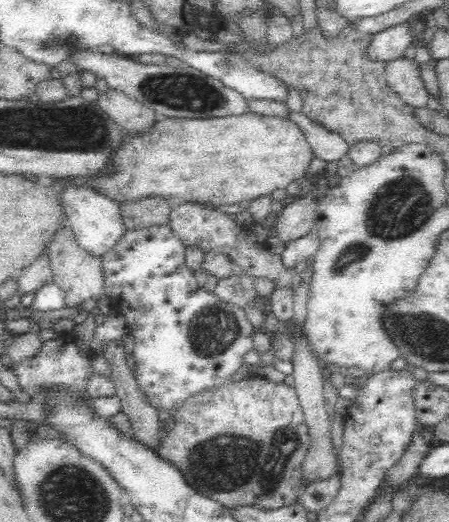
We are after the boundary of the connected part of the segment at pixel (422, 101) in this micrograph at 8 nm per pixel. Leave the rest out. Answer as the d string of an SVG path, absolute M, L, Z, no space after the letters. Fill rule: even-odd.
M415 59L391 60L386 69L386 81L408 106L425 108L429 94L421 77L422 64Z

